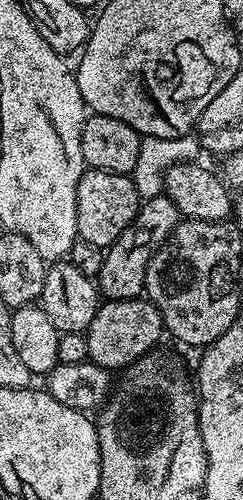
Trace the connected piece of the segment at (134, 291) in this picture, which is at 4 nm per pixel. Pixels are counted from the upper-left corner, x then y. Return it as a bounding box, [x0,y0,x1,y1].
[98,196,182,299]

